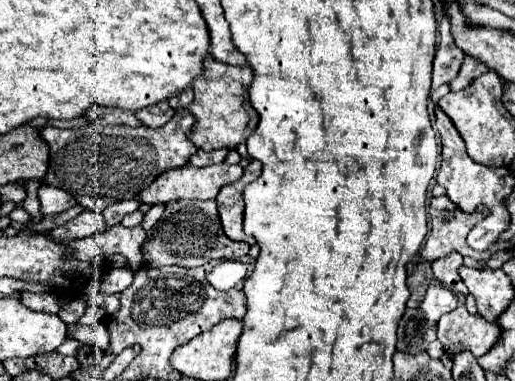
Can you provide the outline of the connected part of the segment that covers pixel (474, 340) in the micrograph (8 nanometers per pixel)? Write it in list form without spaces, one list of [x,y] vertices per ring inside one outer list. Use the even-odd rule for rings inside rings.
[[[459,296],[459,306],[453,312],[441,316],[437,330],[437,340],[449,356],[459,350],[469,350],[473,356],[483,356],[499,336],[499,326],[487,322],[479,314],[473,316],[467,312],[463,296]]]

